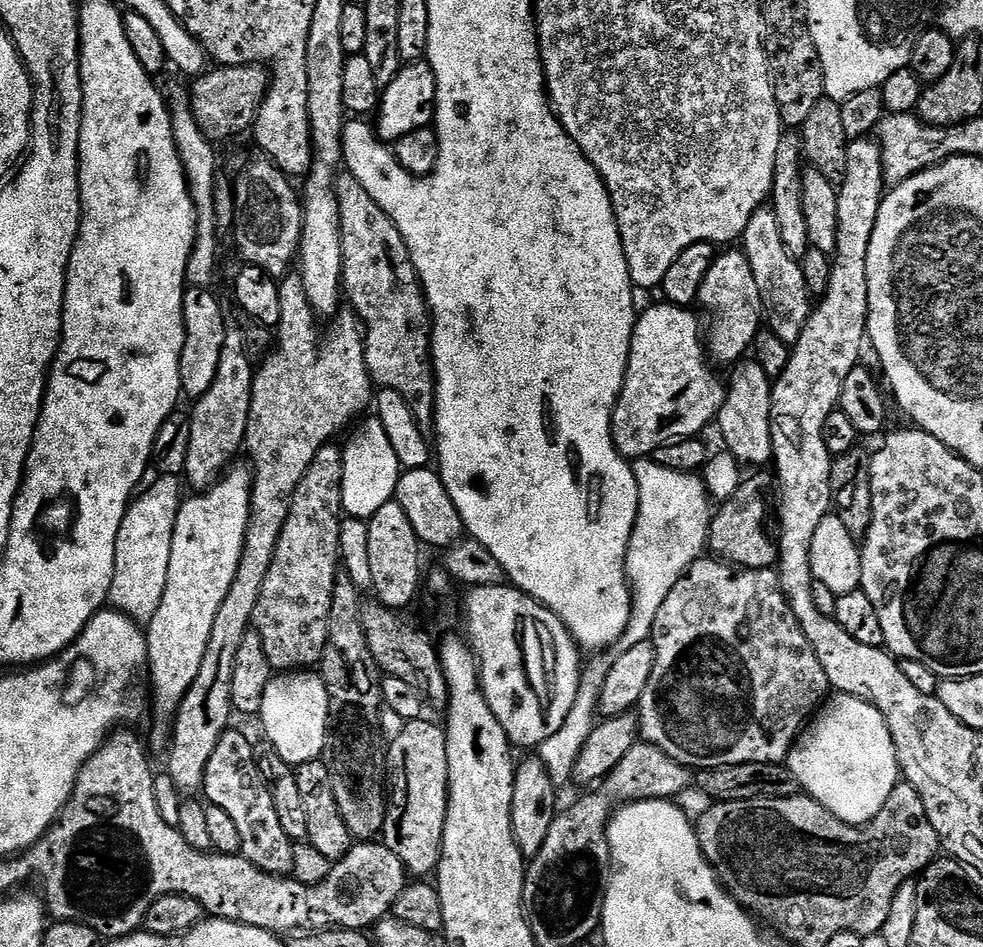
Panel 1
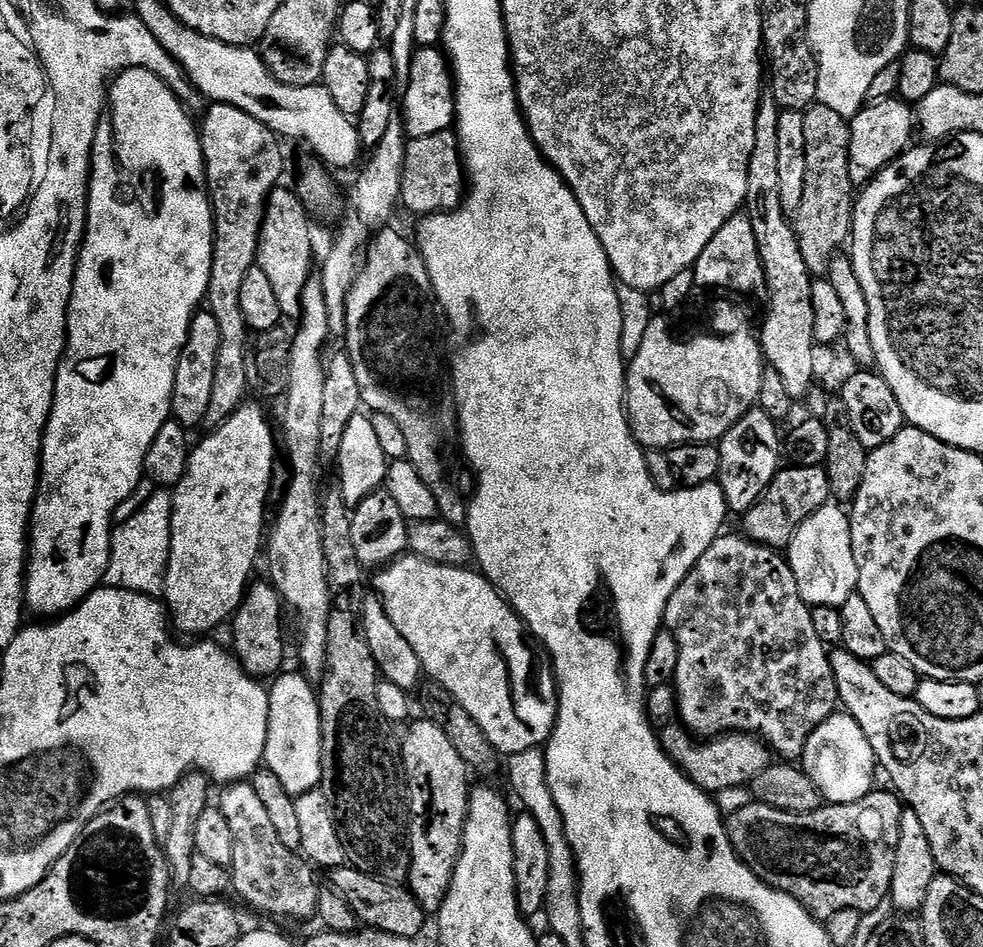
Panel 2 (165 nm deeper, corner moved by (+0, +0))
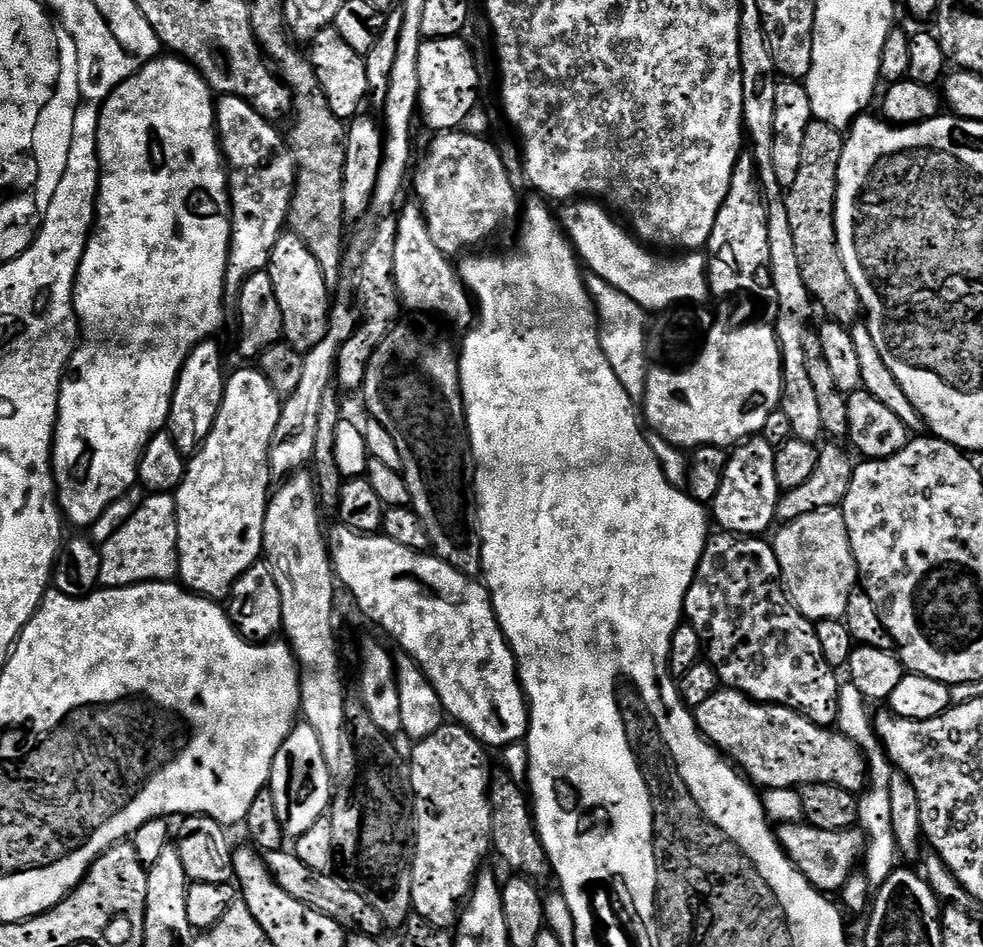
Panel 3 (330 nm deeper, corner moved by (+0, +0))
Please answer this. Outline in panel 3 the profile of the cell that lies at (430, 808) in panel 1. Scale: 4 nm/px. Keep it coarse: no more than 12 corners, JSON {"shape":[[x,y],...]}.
{"shape":[[415,741],[412,910],[455,929],[492,852],[488,756]]}

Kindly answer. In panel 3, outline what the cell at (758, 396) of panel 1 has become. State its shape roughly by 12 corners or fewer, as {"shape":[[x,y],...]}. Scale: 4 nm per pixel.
{"shape":[[731,449],[710,516],[733,536],[765,535],[781,498],[776,449]]}

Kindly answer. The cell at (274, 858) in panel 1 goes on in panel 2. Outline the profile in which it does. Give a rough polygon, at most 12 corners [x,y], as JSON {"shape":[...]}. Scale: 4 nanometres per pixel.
{"shape":[[251,782],[218,807],[231,891],[268,916],[315,917],[321,889]]}

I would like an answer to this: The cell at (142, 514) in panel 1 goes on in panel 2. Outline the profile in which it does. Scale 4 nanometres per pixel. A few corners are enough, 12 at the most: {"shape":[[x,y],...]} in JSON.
{"shape":[[172,492],[112,529],[110,588],[159,597]]}

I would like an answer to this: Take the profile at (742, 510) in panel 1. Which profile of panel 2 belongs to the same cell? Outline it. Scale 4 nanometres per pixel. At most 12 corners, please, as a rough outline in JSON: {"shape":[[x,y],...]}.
{"shape":[[784,466],[743,513],[743,535],[787,549],[832,500],[822,466]]}

